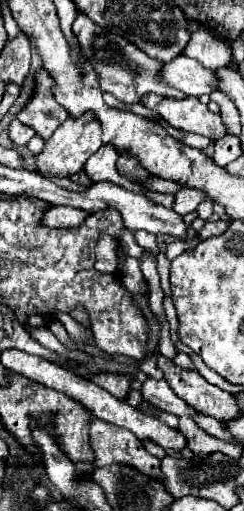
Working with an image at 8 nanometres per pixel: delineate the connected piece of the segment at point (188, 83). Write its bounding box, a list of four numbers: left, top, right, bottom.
[158,55,214,97]

